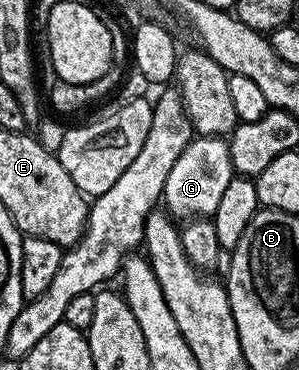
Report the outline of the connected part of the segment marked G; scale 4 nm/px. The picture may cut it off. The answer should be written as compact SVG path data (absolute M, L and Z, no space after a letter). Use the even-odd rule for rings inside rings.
M192 137L185 152L177 156L177 164L169 168L169 180L165 180L162 205L166 213L176 219L190 220L213 216L217 212L217 204L221 201L221 195L225 193L225 188L233 177L236 177L236 172L229 156L227 138Z

